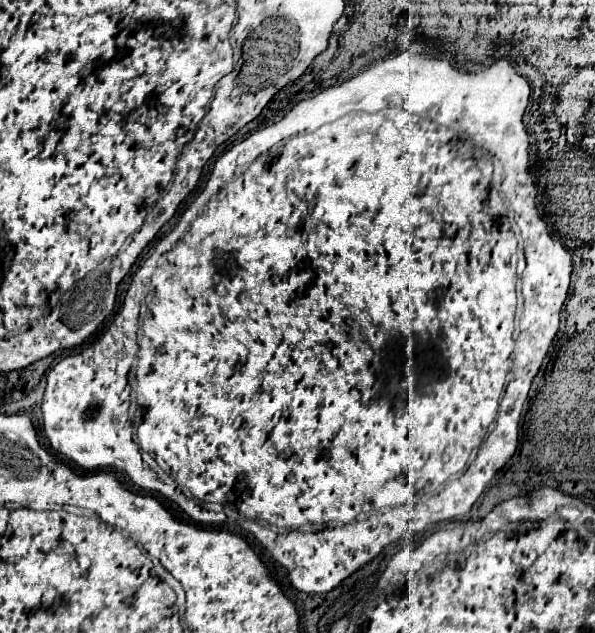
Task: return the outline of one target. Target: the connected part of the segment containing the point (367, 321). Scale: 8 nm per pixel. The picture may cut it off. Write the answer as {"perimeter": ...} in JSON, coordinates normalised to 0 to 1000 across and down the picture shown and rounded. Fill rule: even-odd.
{"perimeter":[[[694,66],[681,82],[674,82],[671,88],[664,88],[657,95],[627,98],[613,117],[603,117],[603,120],[597,120],[583,130],[551,137],[556,141],[539,142],[528,153],[499,161],[492,167],[492,174],[482,177],[484,182],[479,180],[474,190],[432,207],[370,246],[360,259],[345,297],[304,340],[294,363],[287,363],[284,370],[264,381],[257,401],[227,430],[224,445],[213,458],[213,468],[210,468],[207,487],[190,502],[180,524],[173,531],[166,531],[163,540],[156,540],[150,550],[136,553],[133,559],[106,566],[79,591],[79,610],[76,610],[69,648],[72,648],[72,679],[76,679],[76,689],[82,695],[82,705],[92,714],[123,727],[133,739],[143,739],[143,742],[160,742],[160,739],[170,739],[170,736],[210,742],[217,749],[217,755],[234,771],[261,774],[261,777],[281,784],[294,796],[301,796],[301,803],[331,826],[366,829],[400,823],[400,829],[403,828],[408,836],[420,840],[455,872],[459,885],[466,885],[472,894],[482,897],[489,923],[513,938],[556,935],[580,913],[587,913],[593,904],[600,904],[617,888],[624,888],[650,859],[671,853],[684,840],[694,840],[694,844],[697,840],[714,840],[724,831],[724,825],[745,825],[745,821],[782,815],[795,803],[802,787],[812,780],[812,774],[825,765],[832,749],[842,746],[852,736],[852,730],[859,727],[859,720],[869,711],[876,648],[879,648],[886,619],[892,613],[892,603],[903,594],[903,588],[906,588],[906,581],[909,581],[909,575],[913,575],[913,569],[916,569],[916,562],[919,562],[919,556],[923,556],[933,531],[936,531],[939,506],[943,506],[943,487],[946,487],[946,480],[956,468],[963,404],[960,404],[960,398],[950,395],[950,389],[943,382],[936,382],[923,373],[923,363],[919,363],[916,351],[909,348],[906,332],[899,325],[903,300],[899,286],[887,270],[889,212],[882,212],[886,205],[882,205],[882,196],[879,194],[879,180],[882,180],[882,171],[886,171],[886,161],[889,161],[889,145],[892,145],[886,126],[862,111],[855,95],[832,95],[822,107],[815,107],[808,114],[771,111],[765,117],[765,111],[771,111],[771,107],[758,104],[746,88],[723,87],[714,82],[711,66]],[[866,494],[877,499],[871,507],[872,524],[866,524],[864,529],[866,545],[862,553],[862,499],[866,499]],[[859,556],[862,556],[861,585]],[[852,588],[854,591],[864,591],[859,607],[854,608],[850,608],[849,599]],[[832,654],[835,676],[832,676],[832,682],[822,682],[822,673],[834,667]]]}

